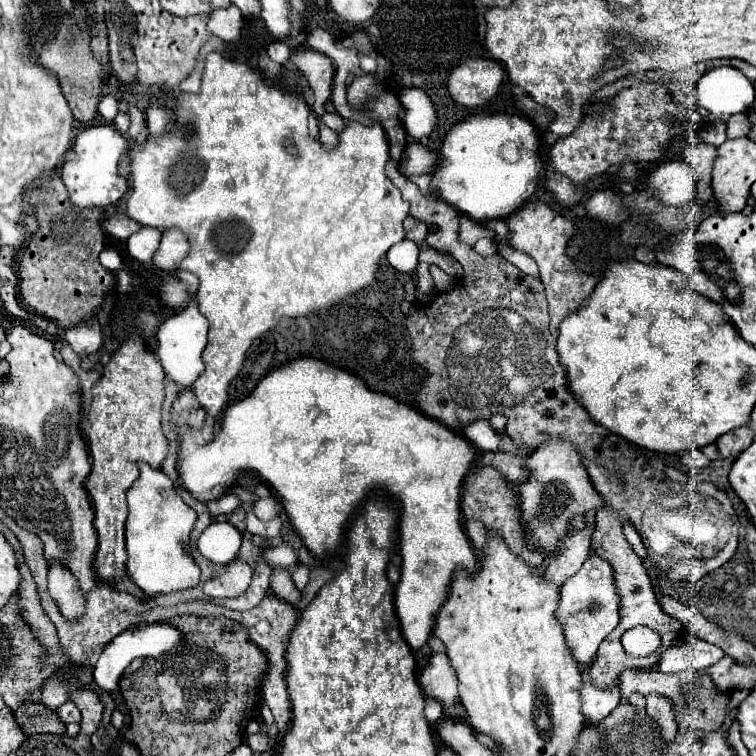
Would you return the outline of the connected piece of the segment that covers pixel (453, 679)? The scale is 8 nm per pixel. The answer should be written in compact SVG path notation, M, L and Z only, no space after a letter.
M445 652L433 654L429 660L429 666L423 670L421 688L427 696L439 700L443 708L453 706L459 702L457 696L457 674L449 662L449 656Z

